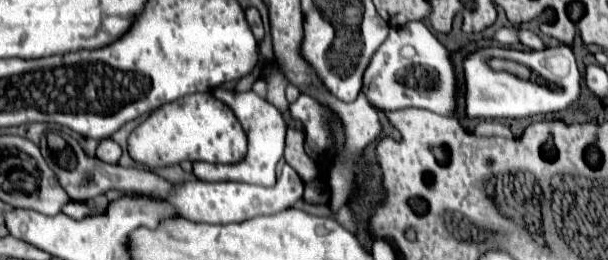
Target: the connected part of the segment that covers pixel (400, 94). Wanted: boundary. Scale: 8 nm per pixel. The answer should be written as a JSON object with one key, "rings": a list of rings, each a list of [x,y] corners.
{"rings":[[[409,22],[405,26],[390,27],[387,40],[375,52],[369,70],[365,70],[363,84],[367,86],[367,98],[371,106],[379,110],[399,110],[399,108],[425,108],[437,112],[441,116],[455,116],[457,114],[457,76],[451,62],[451,50],[447,50],[423,22]]]}

